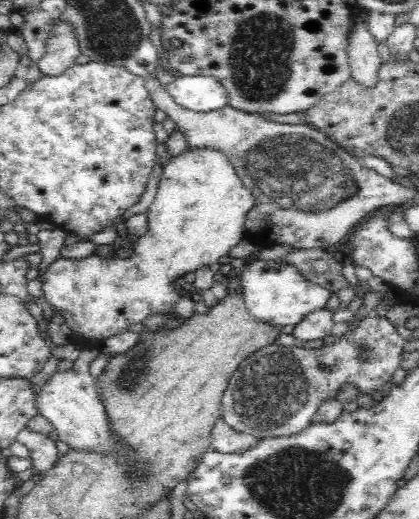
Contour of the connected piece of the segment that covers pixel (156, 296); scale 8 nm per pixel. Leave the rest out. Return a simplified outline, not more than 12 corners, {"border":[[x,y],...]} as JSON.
{"border":[[225,153],[164,165],[130,257],[40,275],[82,350],[172,311],[254,194]]}

